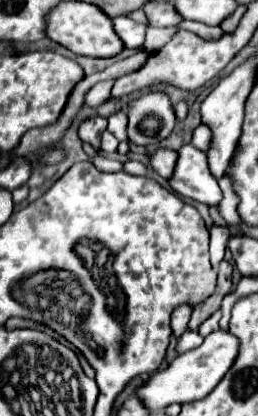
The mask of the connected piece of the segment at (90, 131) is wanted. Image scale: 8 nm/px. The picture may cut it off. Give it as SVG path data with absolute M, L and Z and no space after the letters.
M89 118L79 126L79 136L83 142L89 142L99 154L101 154L101 134L107 128L107 120L105 118Z

